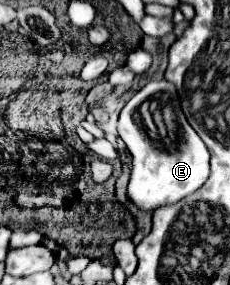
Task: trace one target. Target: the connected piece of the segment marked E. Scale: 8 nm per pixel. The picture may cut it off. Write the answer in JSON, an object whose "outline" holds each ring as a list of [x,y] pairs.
{"outline":[[[147,83],[135,97],[131,97],[131,101],[123,107],[123,111],[119,115],[119,137],[125,141],[131,157],[133,157],[133,169],[131,169],[131,179],[127,185],[127,197],[141,211],[155,211],[157,207],[173,205],[173,203],[193,195],[209,177],[209,149],[205,147],[203,139],[197,135],[197,131],[185,119],[177,99],[175,99],[175,113],[181,123],[181,141],[173,149],[167,149],[165,145],[155,145],[149,139],[145,127],[141,127],[135,121],[137,109],[141,107],[143,101],[151,99],[153,93],[159,91],[159,85],[160,83]]]}

